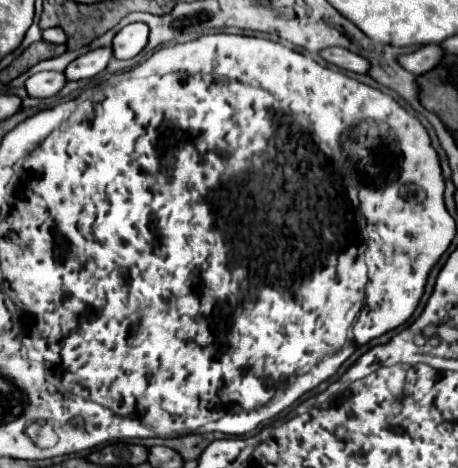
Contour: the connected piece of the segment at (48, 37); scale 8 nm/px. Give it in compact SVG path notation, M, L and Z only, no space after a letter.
M48 28L42 32L42 38L46 42L52 42L52 44L64 44L66 42L66 34L62 28Z

